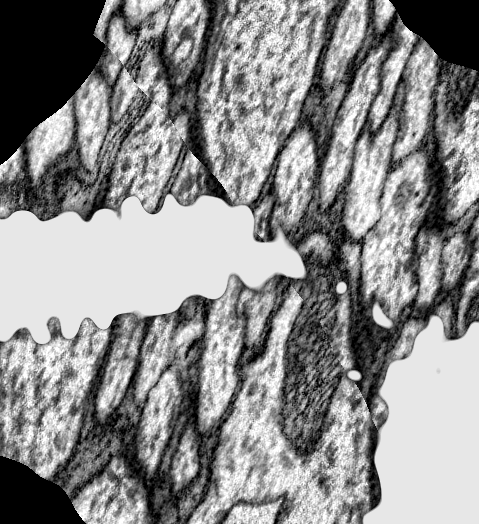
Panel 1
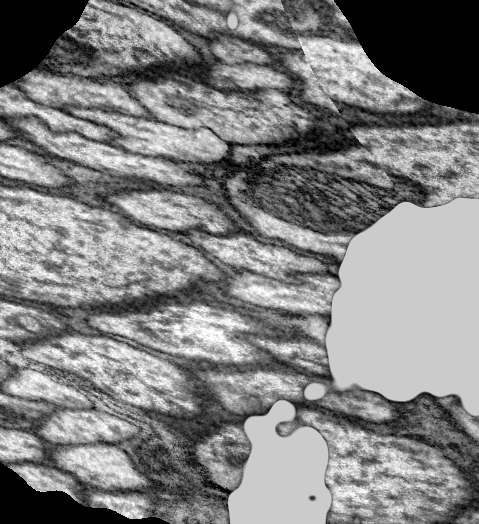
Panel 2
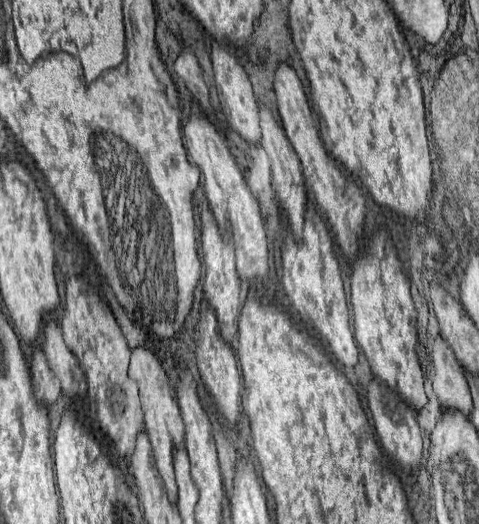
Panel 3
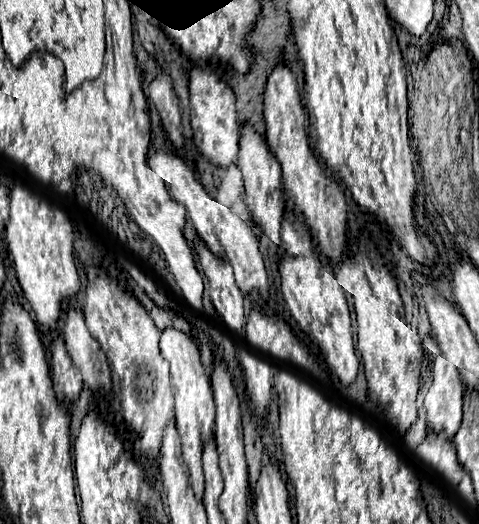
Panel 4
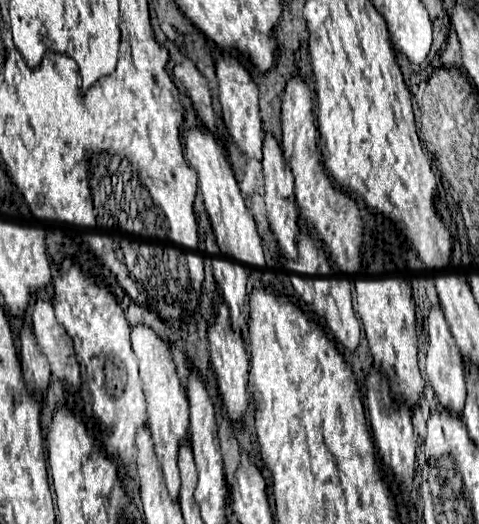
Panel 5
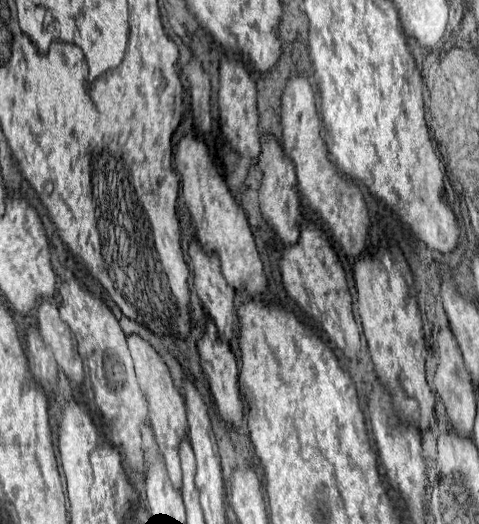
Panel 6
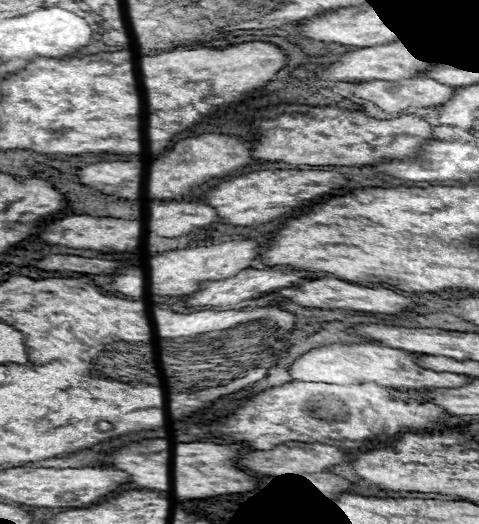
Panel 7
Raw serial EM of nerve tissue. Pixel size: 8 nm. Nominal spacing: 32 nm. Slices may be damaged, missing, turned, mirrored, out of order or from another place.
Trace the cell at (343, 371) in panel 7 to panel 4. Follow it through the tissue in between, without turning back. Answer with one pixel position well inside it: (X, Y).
(195, 414)

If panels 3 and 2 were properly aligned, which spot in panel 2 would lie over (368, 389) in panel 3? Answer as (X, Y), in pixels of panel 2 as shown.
(57, 317)

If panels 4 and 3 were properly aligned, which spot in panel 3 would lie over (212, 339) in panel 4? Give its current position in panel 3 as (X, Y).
(178, 363)

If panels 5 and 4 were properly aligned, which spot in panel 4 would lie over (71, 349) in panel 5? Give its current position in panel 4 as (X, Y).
(102, 360)

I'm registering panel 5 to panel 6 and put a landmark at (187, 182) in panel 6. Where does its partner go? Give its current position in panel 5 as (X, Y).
(202, 177)

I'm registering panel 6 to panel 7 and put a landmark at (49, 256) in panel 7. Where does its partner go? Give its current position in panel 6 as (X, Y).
(204, 73)

